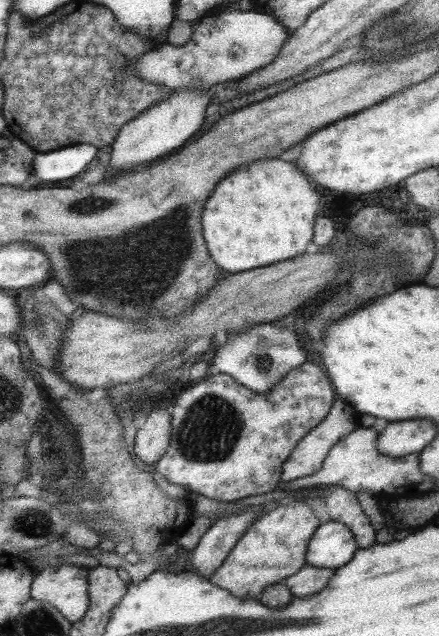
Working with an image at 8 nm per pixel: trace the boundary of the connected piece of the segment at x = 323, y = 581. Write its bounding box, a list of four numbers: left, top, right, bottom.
[283,565,334,598]

